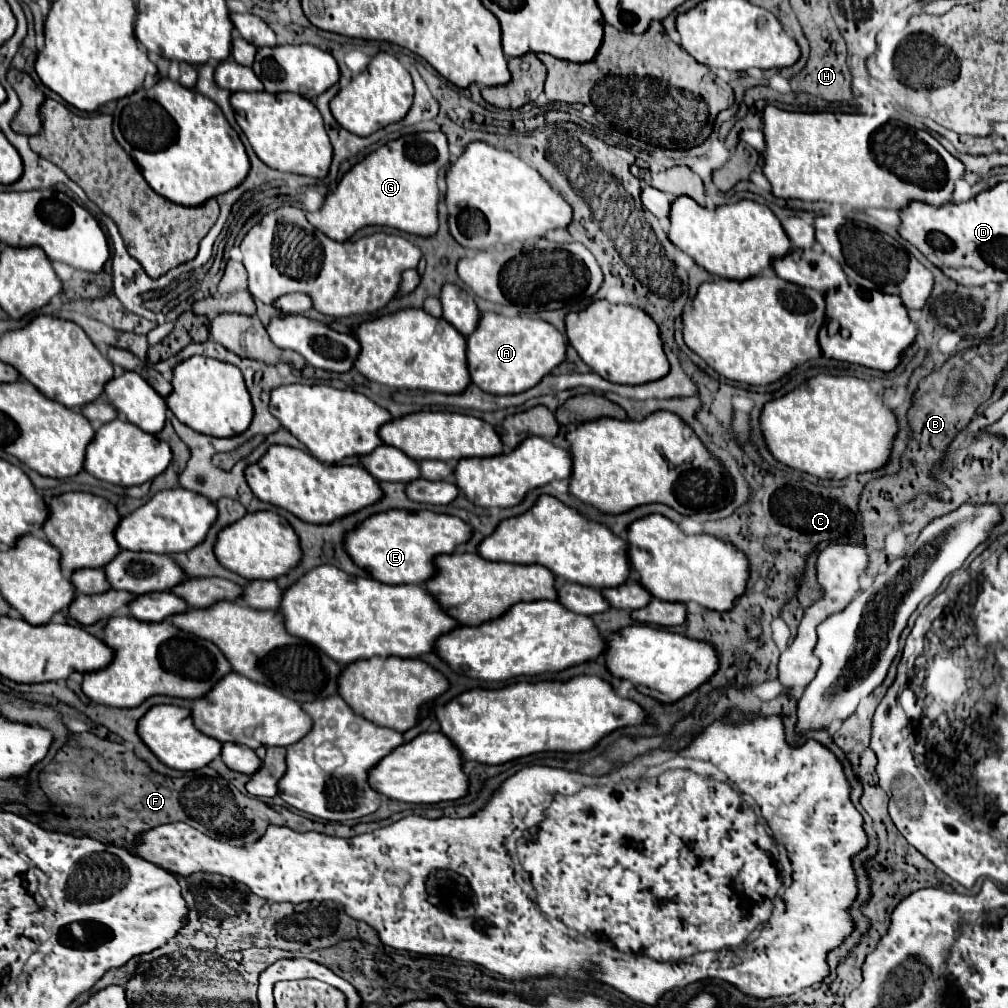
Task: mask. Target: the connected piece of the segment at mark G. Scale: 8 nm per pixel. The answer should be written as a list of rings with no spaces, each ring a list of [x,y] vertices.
[[[441,131],[403,135],[359,161],[337,185],[317,213],[307,213],[313,227],[333,241],[347,241],[367,225],[387,225],[417,237],[433,237],[439,229],[439,173],[449,165],[447,135]]]

